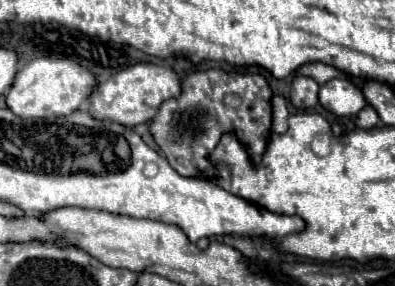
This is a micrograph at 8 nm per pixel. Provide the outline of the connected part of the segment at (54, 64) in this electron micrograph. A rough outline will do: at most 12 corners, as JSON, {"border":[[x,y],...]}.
{"border":[[35,58],[15,76],[7,108],[53,120],[87,102],[97,76]]}

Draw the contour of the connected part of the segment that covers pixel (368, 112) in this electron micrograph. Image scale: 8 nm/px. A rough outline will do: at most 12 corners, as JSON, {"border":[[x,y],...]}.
{"border":[[365,106],[355,116],[355,126],[371,130],[375,126],[375,110]]}

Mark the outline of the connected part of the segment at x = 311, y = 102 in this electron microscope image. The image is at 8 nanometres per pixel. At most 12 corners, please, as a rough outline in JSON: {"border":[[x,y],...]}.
{"border":[[297,76],[289,100],[307,110],[317,104],[319,84],[313,78]]}

